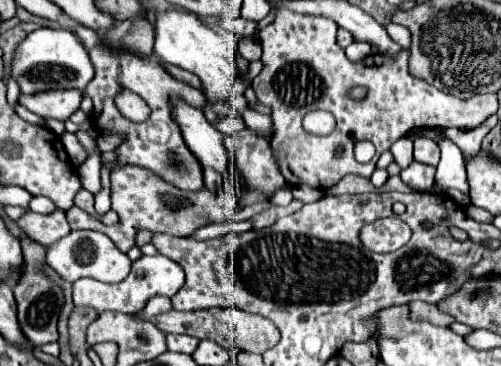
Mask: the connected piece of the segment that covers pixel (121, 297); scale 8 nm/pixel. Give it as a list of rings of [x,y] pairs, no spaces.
[[[143,255],[141,259],[133,261],[133,269],[129,273],[129,277],[121,283],[101,283],[97,279],[79,279],[77,283],[73,283],[73,301],[77,307],[93,307],[99,313],[103,311],[117,311],[117,313],[139,313],[147,301],[155,295],[163,295],[163,297],[173,297],[185,283],[185,275],[181,271],[181,265],[171,261],[169,257],[163,255],[153,255],[147,257]]]

